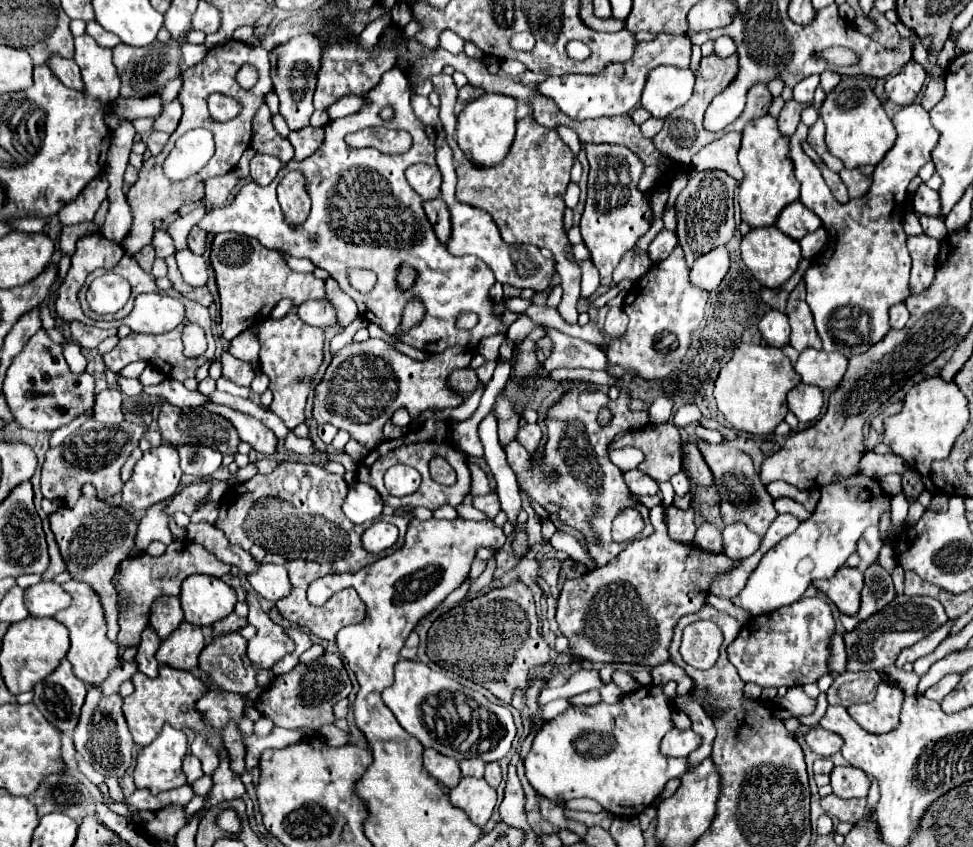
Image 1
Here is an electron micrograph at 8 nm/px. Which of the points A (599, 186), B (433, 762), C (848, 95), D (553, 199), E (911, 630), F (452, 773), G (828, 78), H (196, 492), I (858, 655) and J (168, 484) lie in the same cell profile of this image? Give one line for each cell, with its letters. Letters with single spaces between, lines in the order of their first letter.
A
B F
C
D
E I
G
H
J

